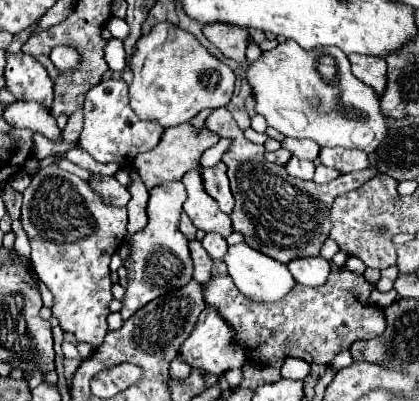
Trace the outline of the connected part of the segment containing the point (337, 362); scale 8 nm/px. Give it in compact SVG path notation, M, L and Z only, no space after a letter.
M343 350L343 354L337 354L337 356L329 362L329 368L335 370L335 372L339 372L339 370L343 370L345 366L351 366L351 364L353 364L353 358L351 358L349 350Z

